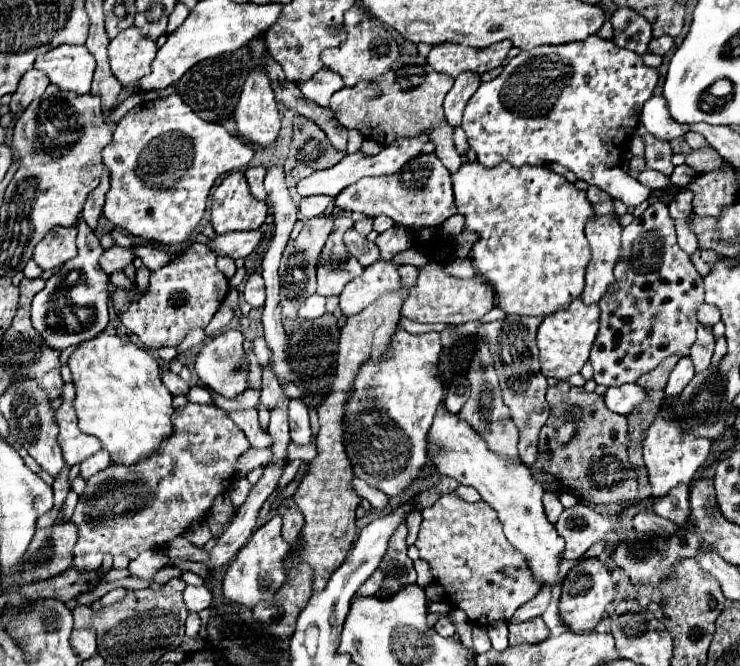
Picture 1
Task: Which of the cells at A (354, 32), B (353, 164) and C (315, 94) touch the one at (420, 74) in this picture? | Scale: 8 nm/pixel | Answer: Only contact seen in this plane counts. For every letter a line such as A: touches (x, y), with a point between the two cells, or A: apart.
A: touches (377, 77)
B: touches (408, 137)
C: touches (334, 94)

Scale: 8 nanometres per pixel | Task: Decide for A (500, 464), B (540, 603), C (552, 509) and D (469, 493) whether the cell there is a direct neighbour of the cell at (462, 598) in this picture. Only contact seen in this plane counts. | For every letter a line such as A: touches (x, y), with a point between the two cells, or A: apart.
A: touches (511, 543)
B: touches (523, 603)
C: apart
D: touches (465, 500)

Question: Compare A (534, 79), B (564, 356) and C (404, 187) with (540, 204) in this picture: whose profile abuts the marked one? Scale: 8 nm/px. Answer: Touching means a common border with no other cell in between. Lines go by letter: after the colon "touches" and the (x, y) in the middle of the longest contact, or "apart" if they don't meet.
A: touches (510, 164)
B: touches (562, 310)
C: touches (453, 193)

